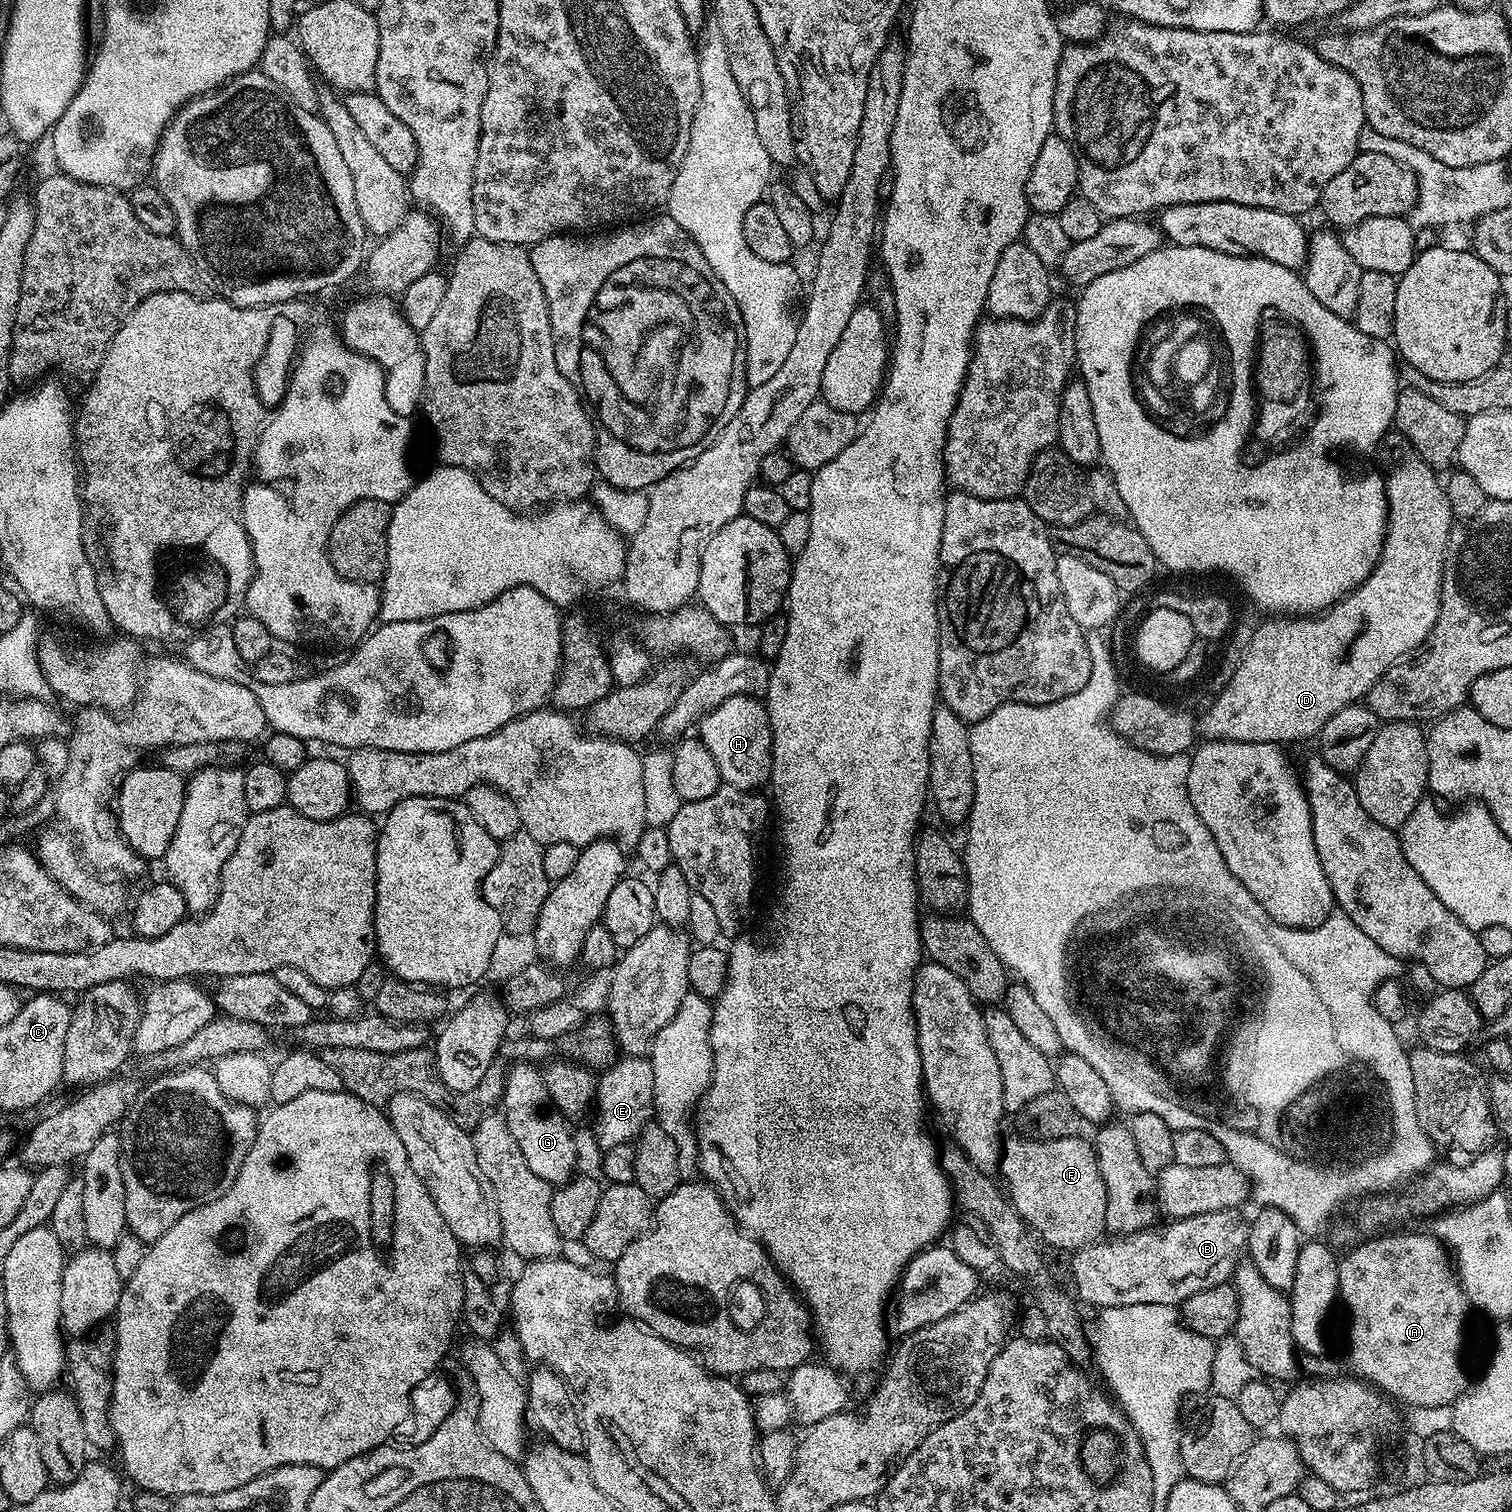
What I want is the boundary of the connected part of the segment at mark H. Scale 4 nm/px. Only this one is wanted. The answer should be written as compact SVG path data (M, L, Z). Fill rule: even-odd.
M731 696L708 709L698 721L698 739L718 762L724 784L738 790L760 790L772 778L772 727L767 707L754 696Z

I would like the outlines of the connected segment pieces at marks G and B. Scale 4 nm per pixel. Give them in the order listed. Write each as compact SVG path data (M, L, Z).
M516 1062L507 1069L502 1115L531 1170L551 1186L559 1186L572 1179L577 1171L573 1125L554 1106L541 1069L535 1063Z
M1227 1208L1210 1214L1188 1216L1184 1220L1168 1222L1164 1230L1156 1226L1151 1230L1124 1234L1119 1238L1104 1238L1079 1249L1072 1260L1075 1299L1093 1304L1096 1310L1135 1306L1138 1303L1166 1303L1179 1306L1186 1298L1190 1298L1190 1294L1198 1294L1198 1290L1210 1290L1210 1286L1229 1283L1235 1277L1236 1266L1241 1263L1248 1246L1250 1224L1247 1219L1244 1221L1240 1214L1235 1208Z

